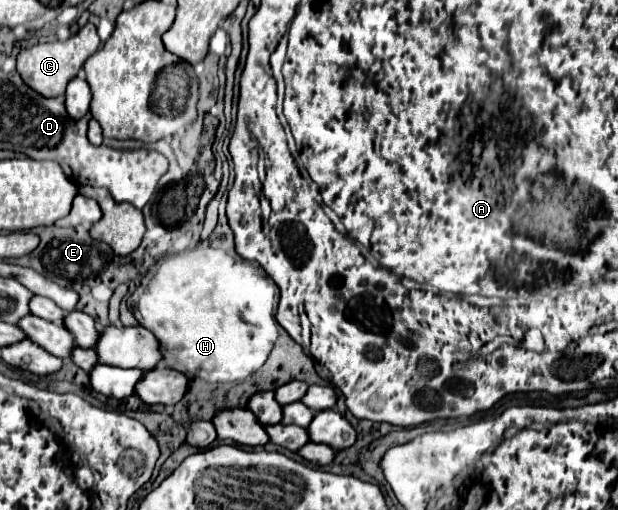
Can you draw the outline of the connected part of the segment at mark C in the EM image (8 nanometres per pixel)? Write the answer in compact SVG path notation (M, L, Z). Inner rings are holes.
M86 23L76 35L72 35L68 41L52 41L52 43L38 43L30 49L24 49L18 53L18 63L16 69L20 73L20 77L28 83L28 87L32 87L34 91L38 91L40 95L62 95L66 91L66 85L70 79L76 77L78 69L84 65L84 61L98 49L100 45L100 37L96 33L96 27L92 23Z

